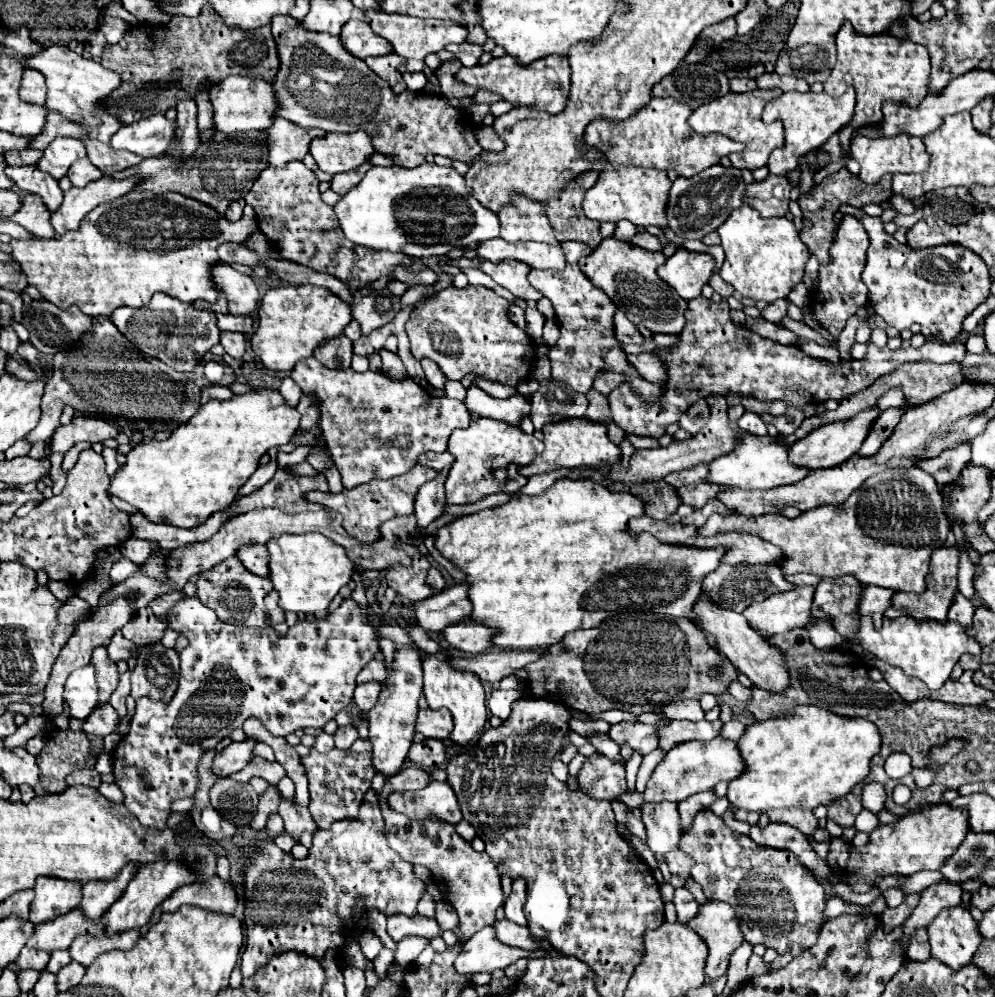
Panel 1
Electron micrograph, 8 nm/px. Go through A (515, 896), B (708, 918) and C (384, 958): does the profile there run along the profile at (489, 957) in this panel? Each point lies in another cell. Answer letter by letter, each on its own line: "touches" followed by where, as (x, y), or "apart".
A: apart
B: apart
C: apart

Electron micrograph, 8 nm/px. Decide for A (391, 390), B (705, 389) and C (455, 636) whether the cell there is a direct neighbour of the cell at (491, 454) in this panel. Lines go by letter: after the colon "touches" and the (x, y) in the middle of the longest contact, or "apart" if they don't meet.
A: touches (453, 430)
B: apart
C: apart

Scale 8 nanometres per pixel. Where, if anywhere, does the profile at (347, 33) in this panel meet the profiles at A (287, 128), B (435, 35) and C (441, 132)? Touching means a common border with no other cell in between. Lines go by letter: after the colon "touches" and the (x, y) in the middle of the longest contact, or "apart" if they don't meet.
A: apart
B: touches (379, 35)
C: touches (349, 51)

